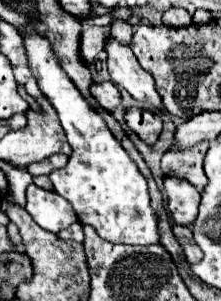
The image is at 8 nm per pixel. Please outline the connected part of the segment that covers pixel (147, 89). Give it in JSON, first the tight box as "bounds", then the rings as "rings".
{"bounds":[104,35,162,107],"rings":[[[110,35],[106,39],[104,51],[108,55],[106,65],[108,65],[108,73],[112,77],[112,83],[116,83],[118,87],[124,87],[138,103],[148,103],[148,105],[160,107],[162,99],[154,89],[154,79],[150,73],[146,73],[140,67],[132,49],[128,45],[118,43]]]}

